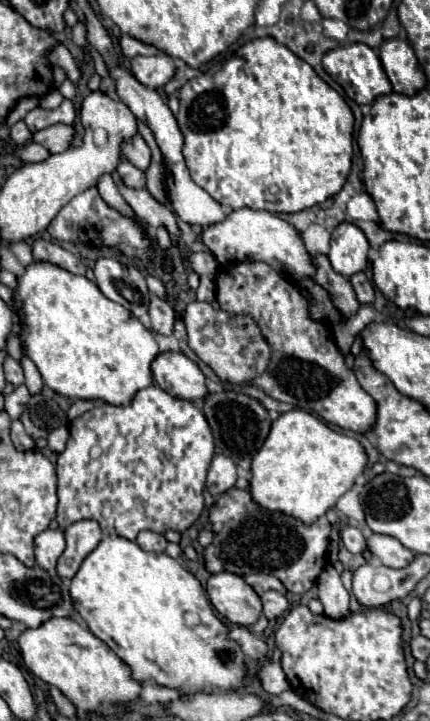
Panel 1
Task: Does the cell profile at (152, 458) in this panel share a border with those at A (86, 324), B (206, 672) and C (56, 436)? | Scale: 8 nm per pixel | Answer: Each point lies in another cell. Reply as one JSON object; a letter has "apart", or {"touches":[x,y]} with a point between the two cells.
{"A":{"touches":[129,403]},"B":{"touches":[121,536]},"C":{"touches":[66,440]}}

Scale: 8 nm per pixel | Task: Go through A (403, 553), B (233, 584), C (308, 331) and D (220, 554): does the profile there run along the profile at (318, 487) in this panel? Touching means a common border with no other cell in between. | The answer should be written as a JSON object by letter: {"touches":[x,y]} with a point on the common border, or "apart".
{"A":"apart","B":"apart","C":{"touches":[313,414]},"D":{"touches":[282,512]}}

